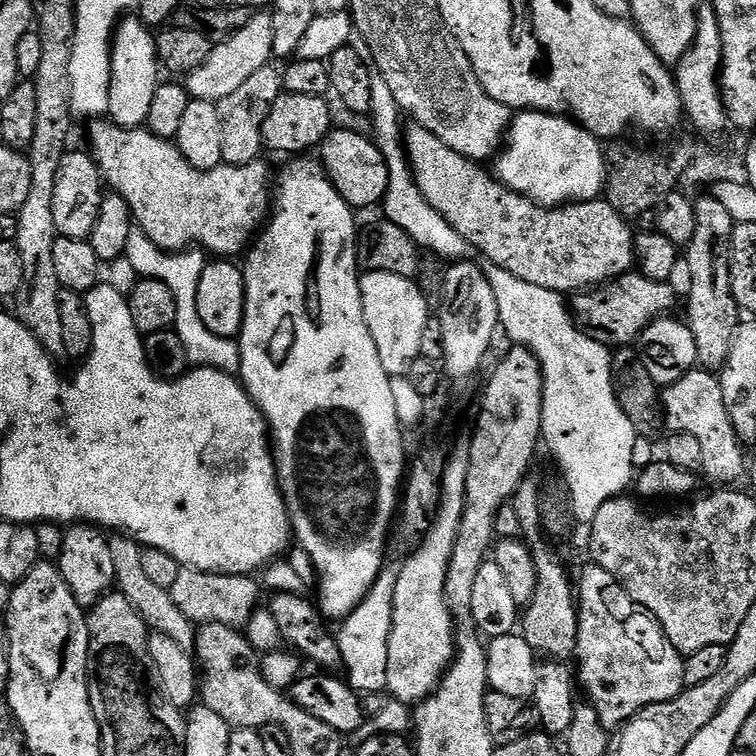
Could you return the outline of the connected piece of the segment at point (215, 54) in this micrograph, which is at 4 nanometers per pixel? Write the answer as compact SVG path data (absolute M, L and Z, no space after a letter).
M268 10L257 11L250 18L250 22L246 22L246 26L242 26L242 30L238 30L227 40L219 41L213 47L210 58L206 58L206 62L202 62L202 66L198 66L198 70L188 73L186 87L189 97L213 102L226 98L231 92L238 90L238 86L242 86L242 82L246 82L246 78L250 78L250 74L269 67L271 60L268 59L273 59L274 56L273 46L272 13Z

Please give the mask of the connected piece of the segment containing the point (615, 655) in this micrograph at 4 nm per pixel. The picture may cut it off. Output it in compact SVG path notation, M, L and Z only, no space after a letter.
M668 635L662 636L576 636L575 659L580 659L580 668L578 664L578 680L584 683L584 688L588 691L587 699L594 705L597 714L600 716L600 722L608 730L619 729L628 723L636 713L641 712L644 708L649 708L655 704L661 704L667 700L674 699L680 692L686 688L684 682L684 661L685 657L677 650L673 644L668 641Z

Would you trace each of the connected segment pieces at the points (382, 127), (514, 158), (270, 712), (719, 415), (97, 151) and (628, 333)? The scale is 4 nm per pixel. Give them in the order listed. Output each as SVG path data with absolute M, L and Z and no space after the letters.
M373 71L370 86L372 87L370 117L372 116L372 128L376 131L374 143L384 155L388 167L388 189L382 201L383 219L394 222L394 226L402 226L402 230L406 230L406 234L410 234L410 238L414 238L414 242L420 245L421 249L428 251L429 248L434 255L445 256L448 260L462 259L467 252L470 252L470 245L462 238L462 234L458 234L458 230L454 230L454 226L450 226L450 222L446 222L446 218L442 218L442 214L438 214L438 210L434 210L434 206L430 206L430 202L426 202L422 190L418 190L416 179L412 177L412 165L408 163L402 128L400 132L402 113L396 104L394 94L390 94L390 86L386 86L386 78L382 78L380 72Z
M524 110L517 116L506 133L506 147L495 157L494 172L501 184L541 206L595 200L605 191L606 152L601 141L564 114Z
M200 630L195 633L194 656L202 673L202 704L226 718L233 729L260 730L266 724L292 720L295 703L281 689L272 688L262 678L256 649L248 645L247 635L236 630Z
M693 370L686 373L678 382L667 385L662 392L662 408L666 413L666 424L672 432L685 432L694 434L698 438L704 451L707 463L712 464L712 476L716 480L721 480L721 485L732 486L735 480L740 480L744 476L744 452L740 449L741 437L738 435L736 427L732 425L732 420L728 417L726 402L722 398L722 386L719 379L711 371Z
M104 122L93 123L96 125L92 128L90 155L100 169L103 183L111 191L126 198L133 221L138 225L139 231L148 235L150 242L165 250L184 250L189 246L199 246L205 253L216 252L212 254L220 258L236 258L240 251L243 253L249 247L250 241L257 235L256 227L265 223L270 212L268 168L263 164L263 159L257 158L250 164L221 162L215 168L196 168L173 141L155 136L147 127L119 128L111 122L100 123Z
M629 270L603 286L577 295L574 319L580 331L607 344L609 349L617 350L623 344L635 345L650 324L671 313L668 311L676 304L676 292L672 286L667 280L651 280L641 276L639 271Z

